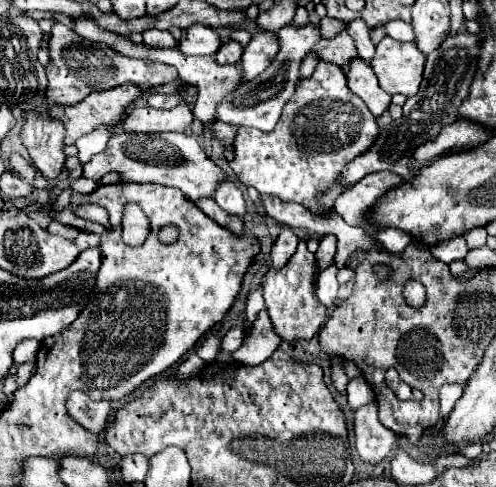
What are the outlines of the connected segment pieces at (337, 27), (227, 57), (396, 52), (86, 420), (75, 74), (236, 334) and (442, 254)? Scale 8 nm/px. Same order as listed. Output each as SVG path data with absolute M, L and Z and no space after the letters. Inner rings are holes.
M325 16L321 20L321 36L323 38L335 38L343 28L345 28L345 24L341 20L335 20L335 18L329 18L329 16Z
M227 42L219 48L219 52L215 54L215 60L219 64L239 64L243 54L243 46L239 42Z
M385 36L375 46L375 56L369 64L387 94L417 94L423 80L425 56L417 50L415 42L399 42Z
M81 390L71 392L67 400L67 412L69 416L81 424L83 428L91 430L93 434L99 434L107 428L109 416L111 416L111 402L101 400L95 402L89 396L85 396Z
M55 24L51 30L51 42L49 42L49 64L47 64L47 100L53 104L71 106L81 102L91 92L109 90L121 84L135 84L141 90L149 90L153 86L171 82L177 78L177 70L169 64L153 62L153 60L139 60L121 56L121 52L109 48L107 44L85 40L77 36L71 28L63 24Z
M235 326L231 328L221 340L221 351L225 353L233 353L237 350L243 343L243 326Z
M457 236L453 240L445 240L441 244L437 244L437 248L433 248L433 256L441 262L453 262L453 260L463 260L467 256L469 248L463 236Z

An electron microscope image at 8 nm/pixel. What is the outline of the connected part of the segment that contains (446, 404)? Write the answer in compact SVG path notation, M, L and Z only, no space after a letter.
M443 384L439 390L439 418L445 420L453 410L455 402L461 398L463 384Z

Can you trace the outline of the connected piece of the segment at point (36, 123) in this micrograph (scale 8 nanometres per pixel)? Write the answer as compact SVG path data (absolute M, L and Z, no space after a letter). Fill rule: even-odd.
M35 112L27 114L21 140L33 160L33 166L47 180L59 178L59 174L65 168L63 138L65 138L65 128L57 120L35 116Z

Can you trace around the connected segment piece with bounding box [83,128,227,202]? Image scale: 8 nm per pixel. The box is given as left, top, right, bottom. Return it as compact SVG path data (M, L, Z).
M117 128L117 132L111 136L107 148L101 154L95 154L83 166L83 176L97 182L107 172L117 172L123 182L153 182L161 186L179 188L185 198L193 202L199 198L211 198L215 194L217 182L227 178L227 174L213 160L207 158L197 140L185 132L159 132L157 136L145 136L131 134L121 128Z

